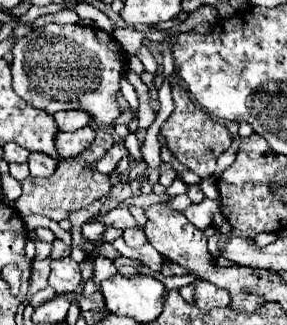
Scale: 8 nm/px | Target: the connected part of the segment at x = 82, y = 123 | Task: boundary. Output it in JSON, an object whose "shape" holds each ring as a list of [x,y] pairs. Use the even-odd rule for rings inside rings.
{"shape":[[[58,111],[52,115],[60,131],[76,131],[88,125],[90,115],[86,111]]]}

